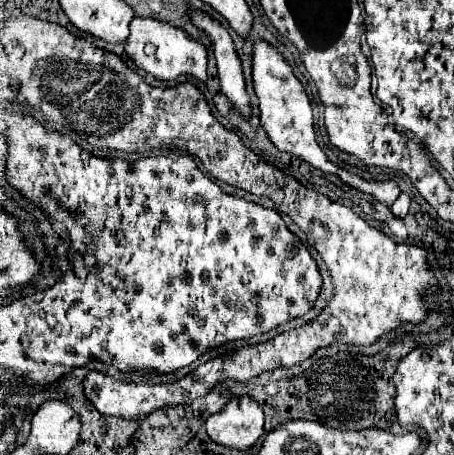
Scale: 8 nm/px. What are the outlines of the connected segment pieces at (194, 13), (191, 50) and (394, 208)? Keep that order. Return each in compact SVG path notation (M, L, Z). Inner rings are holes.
M191 10L189 18L195 28L205 32L213 42L213 54L217 60L217 76L221 80L221 94L227 96L233 110L243 118L251 120L251 104L249 94L245 88L245 76L241 68L239 54L235 52L235 46L231 42L229 32L213 18L209 18L203 10Z
M133 18L129 24L129 38L125 42L125 54L147 74L157 80L175 80L181 74L193 76L197 80L207 80L207 50L195 42L189 34L171 24L151 20L151 18Z
M401 194L391 206L389 206L391 214L397 216L397 218L405 218L407 216L407 210L409 210L409 196L407 194Z

